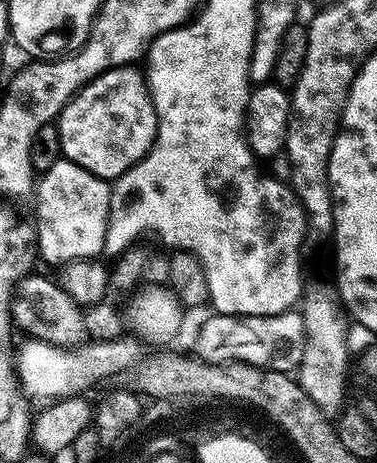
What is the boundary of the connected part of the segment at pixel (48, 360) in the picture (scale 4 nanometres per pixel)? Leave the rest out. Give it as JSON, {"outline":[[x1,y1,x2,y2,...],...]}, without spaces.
{"outline":[[131,335,111,341,91,341,77,349,61,349,44,341,29,339,25,341,17,368,20,385,32,400,54,401,88,392,87,389,101,379,111,377,125,369,130,370,142,356,142,344]]}

